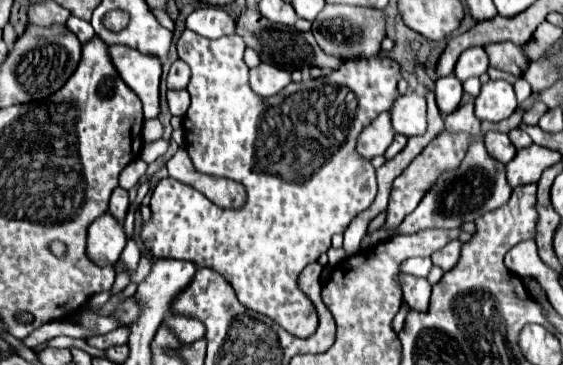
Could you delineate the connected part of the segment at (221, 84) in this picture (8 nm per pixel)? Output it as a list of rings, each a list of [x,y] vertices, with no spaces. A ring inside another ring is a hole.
[[[185,30],[177,42],[177,52],[179,52],[179,58],[185,60],[191,68],[191,82],[187,86],[187,92],[191,94],[191,106],[187,110],[187,114],[183,116],[183,128],[185,128],[185,148],[187,148],[187,154],[193,162],[193,166],[203,172],[203,174],[209,174],[209,176],[217,176],[217,178],[231,178],[231,180],[237,180],[241,182],[245,188],[247,188],[247,202],[243,208],[239,210],[221,210],[219,206],[215,206],[213,202],[209,202],[199,190],[195,190],[193,186],[189,184],[183,184],[175,178],[163,178],[155,188],[153,188],[153,194],[151,194],[151,220],[147,224],[143,224],[143,230],[141,230],[141,238],[143,238],[143,244],[147,246],[147,250],[151,252],[153,258],[177,258],[177,260],[191,260],[195,262],[197,266],[207,266],[207,268],[213,268],[217,270],[223,278],[227,278],[227,282],[235,288],[237,292],[237,298],[243,306],[259,312],[259,314],[265,314],[269,316],[271,320],[275,320],[279,326],[283,326],[287,332],[291,332],[293,336],[299,336],[299,338],[307,338],[315,332],[317,328],[317,314],[315,314],[315,308],[311,304],[311,300],[297,288],[297,274],[311,262],[315,262],[323,252],[327,252],[331,248],[331,238],[335,234],[343,234],[345,228],[349,226],[349,222],[359,214],[363,212],[373,200],[375,200],[375,194],[377,194],[377,180],[375,180],[375,168],[371,166],[369,160],[361,158],[357,152],[355,152],[355,144],[357,144],[357,138],[361,134],[361,130],[365,126],[369,126],[381,112],[387,112],[391,106],[393,106],[393,100],[395,100],[395,90],[397,90],[397,82],[401,78],[401,72],[399,72],[399,64],[393,60],[393,58],[379,58],[379,56],[373,56],[373,58],[357,58],[357,60],[349,60],[349,62],[343,62],[337,70],[333,70],[331,74],[327,76],[321,76],[321,78],[315,78],[315,80],[305,80],[305,82],[291,82],[289,86],[285,86],[279,94],[271,96],[271,98],[261,98],[257,96],[251,86],[249,86],[249,68],[247,64],[243,62],[243,52],[245,52],[245,42],[241,36],[237,34],[231,34],[231,36],[225,36],[225,38],[217,38],[217,40],[209,40],[209,38],[201,38],[199,34],[191,32],[191,30]]]

